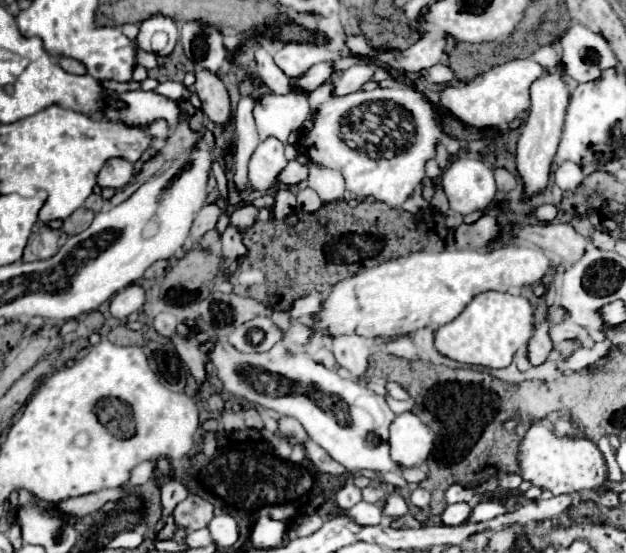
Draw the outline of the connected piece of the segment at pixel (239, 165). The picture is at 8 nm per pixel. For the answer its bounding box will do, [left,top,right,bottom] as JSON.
[233,100,259,192]

